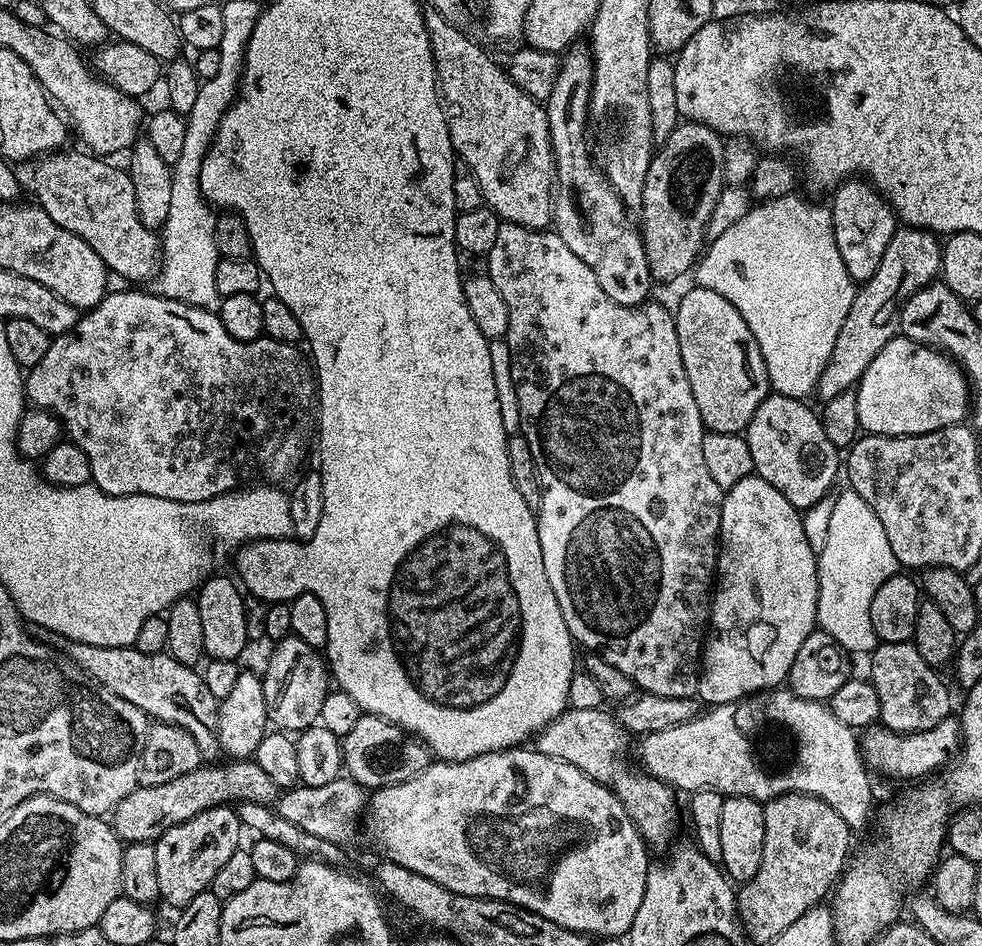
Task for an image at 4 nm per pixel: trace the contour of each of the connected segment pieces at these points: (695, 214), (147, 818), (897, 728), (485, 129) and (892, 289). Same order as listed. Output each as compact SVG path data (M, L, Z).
M681 122L670 138L655 149L642 190L642 208L638 212L638 231L644 241L653 281L676 280L687 272L689 275L700 259L710 216L726 187L725 147L720 133L710 126Z
M236 758L225 768L212 768L216 766L201 766L190 770L190 774L182 774L182 778L174 778L174 782L166 782L162 786L137 787L133 792L113 808L110 813L112 829L124 844L151 844L160 839L170 826L178 826L178 822L186 822L186 818L194 818L194 814L202 814L202 810L219 808L221 806L236 806L241 802L245 804L275 805L282 795L281 788L270 778L270 774L262 771L262 766L256 764L252 758Z
M877 643L870 654L872 673L870 679L880 703L879 723L895 732L925 732L930 726L938 726L942 718L953 711L952 696L933 665L918 654L915 643Z
M425 7L424 21L434 54L440 99L448 116L453 153L467 164L474 178L478 178L484 204L491 208L501 221L537 230L547 229L554 220L556 163L552 157L545 105L523 92L501 65L499 68L462 29L455 28L453 21L443 16L437 8Z
M897 227L896 232L890 238L890 246L886 246L886 254L882 254L882 262L878 262L878 270L866 281L863 281L856 289L856 297L850 306L850 314L846 314L846 322L842 322L842 330L838 330L838 338L834 341L834 350L830 350L830 362L822 370L822 374L816 383L815 395L821 401L830 398L838 398L838 394L851 392L859 384L866 366L874 362L878 350L886 346L898 334L900 323L900 307L908 298L918 290L922 290L927 284L933 283L940 276L941 241L937 233L929 232L927 228Z

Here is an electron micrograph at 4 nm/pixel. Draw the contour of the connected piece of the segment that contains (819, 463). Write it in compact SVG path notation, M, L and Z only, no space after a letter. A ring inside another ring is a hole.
M770 394L754 410L754 418L750 418L743 433L744 441L750 446L750 458L754 458L755 475L770 482L786 502L801 510L814 506L814 502L833 491L836 471L842 468L841 453L826 438L819 415L804 404L807 403L795 396Z

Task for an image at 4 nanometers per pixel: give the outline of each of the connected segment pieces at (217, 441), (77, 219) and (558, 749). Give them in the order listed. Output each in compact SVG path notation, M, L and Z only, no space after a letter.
M152 290L109 291L104 300L98 302L98 306L87 309L86 314L81 315L80 321L70 331L53 339L42 362L38 362L38 366L34 366L27 373L24 391L35 407L49 409L58 417L67 439L76 444L78 450L86 454L86 458L90 458L91 483L95 484L103 495L146 494L183 504L197 504L233 491L238 484L236 464L242 463L247 456L252 459L253 466L264 475L261 477L268 482L284 482L280 480L286 479L303 462L304 455L308 452L308 439L311 436L313 439L314 436L314 409L318 404L318 385L309 357L303 351L300 353L300 350L297 345L283 344L267 338L252 340L248 344L238 338L230 338L217 313L165 296L157 296Z
M57 150L45 155L39 161L36 173L32 176L32 188L36 191L35 203L58 226L70 230L70 234L78 234L98 258L107 266L109 273L121 276L126 282L132 280L151 281L162 264L162 240L153 229L142 226L138 216L138 202L134 200L134 182L123 167L115 168L112 162L87 151L68 152Z
M603 707L590 710L565 708L562 714L558 714L558 718L554 718L541 732L536 733L534 747L550 758L559 758L562 762L570 762L570 766L578 766L578 770L602 786L611 788L618 802L622 802L626 814L630 814L644 843L653 849L667 849L673 843L672 835L676 832L677 793L672 785L663 784L643 770L631 772L628 769L630 734L611 711L604 711Z

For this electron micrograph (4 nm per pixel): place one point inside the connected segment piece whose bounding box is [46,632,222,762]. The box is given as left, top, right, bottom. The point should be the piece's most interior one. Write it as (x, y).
(166, 690)

